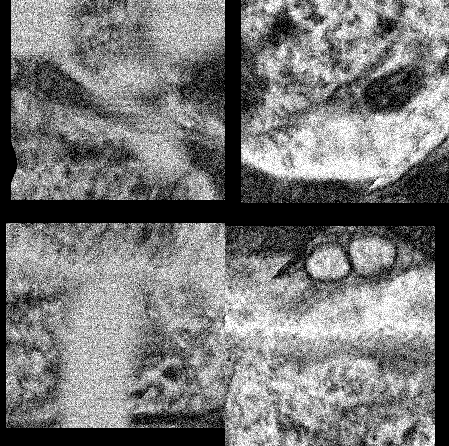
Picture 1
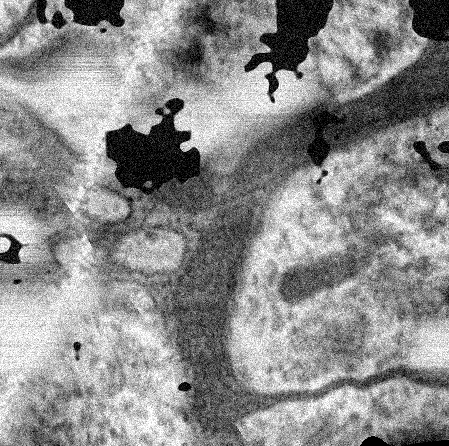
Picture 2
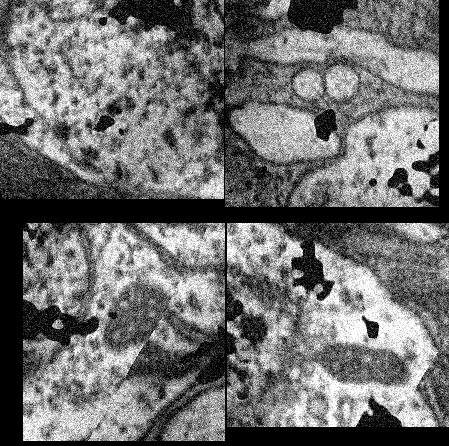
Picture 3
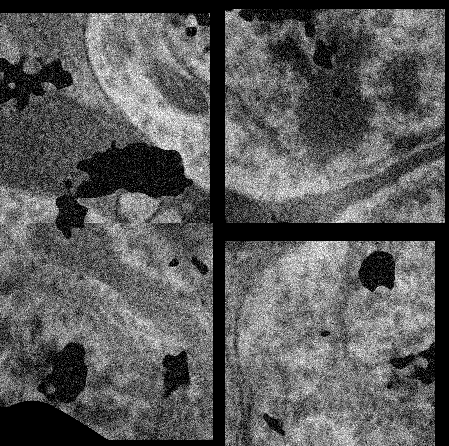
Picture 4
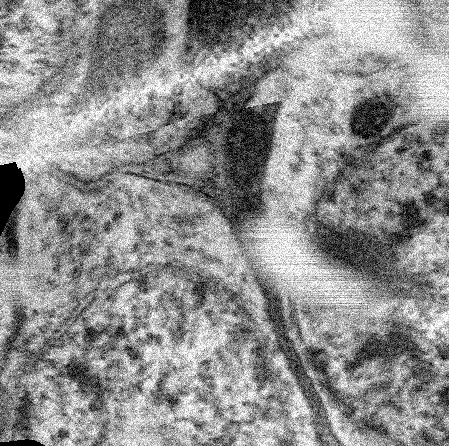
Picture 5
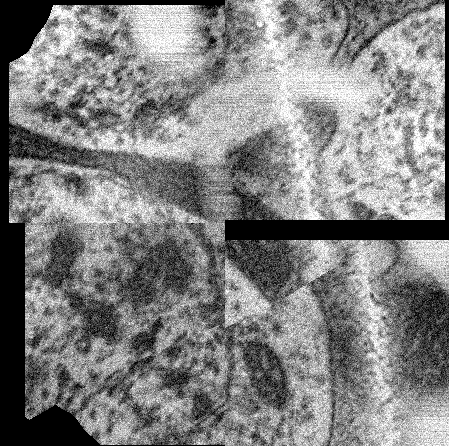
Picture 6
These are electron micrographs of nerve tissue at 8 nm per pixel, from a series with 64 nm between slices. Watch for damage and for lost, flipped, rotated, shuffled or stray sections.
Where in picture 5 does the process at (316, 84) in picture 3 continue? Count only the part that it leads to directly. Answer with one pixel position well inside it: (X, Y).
(198, 108)

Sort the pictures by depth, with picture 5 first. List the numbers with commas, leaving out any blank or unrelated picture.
5, 4, 1, 6, 2, 3

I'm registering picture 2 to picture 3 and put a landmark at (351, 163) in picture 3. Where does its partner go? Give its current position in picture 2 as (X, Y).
(94, 320)

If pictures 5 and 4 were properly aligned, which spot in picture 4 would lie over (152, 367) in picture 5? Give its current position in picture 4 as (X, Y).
(420, 319)

